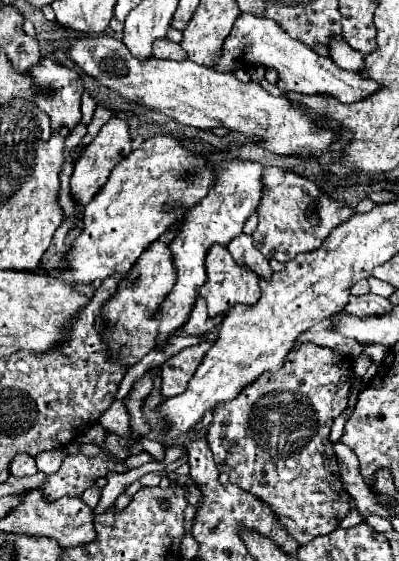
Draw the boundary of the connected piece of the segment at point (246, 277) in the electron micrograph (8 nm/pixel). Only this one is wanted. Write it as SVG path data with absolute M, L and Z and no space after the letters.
M212 246L210 248L210 252L206 256L206 272L208 272L208 280L198 290L198 294L206 300L208 314L224 316L236 304L254 306L254 302L258 302L260 286L258 286L256 274L252 274L250 270L244 270L242 266L238 266L236 260L230 256L230 252L226 248L222 248L222 246Z

